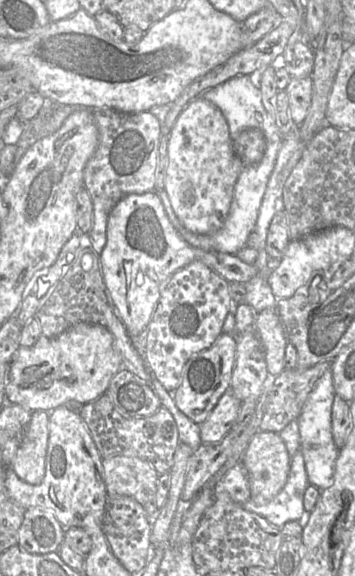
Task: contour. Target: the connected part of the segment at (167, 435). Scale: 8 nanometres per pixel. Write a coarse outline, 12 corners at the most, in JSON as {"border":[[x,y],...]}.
{"border":[[109,396],[82,405],[101,458],[170,471],[179,443],[172,414],[126,418]]}

